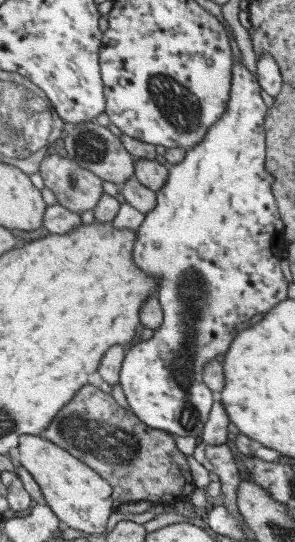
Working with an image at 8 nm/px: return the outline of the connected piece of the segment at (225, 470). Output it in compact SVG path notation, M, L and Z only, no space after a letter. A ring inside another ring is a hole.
M197 442L192 456L206 471L219 477L218 483L221 485L221 494L224 496L223 505L244 525L235 502L236 488L241 482L240 469L237 463L234 463L234 455L230 447L225 443L210 445Z

